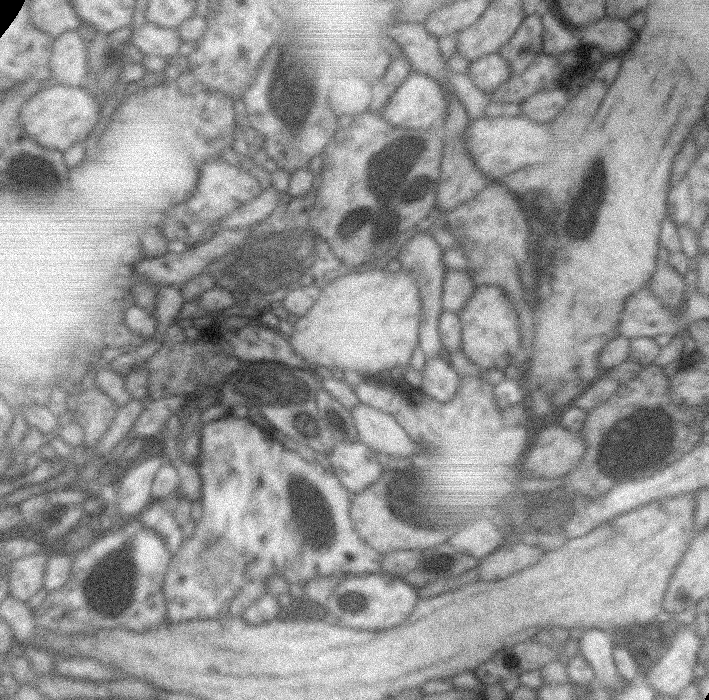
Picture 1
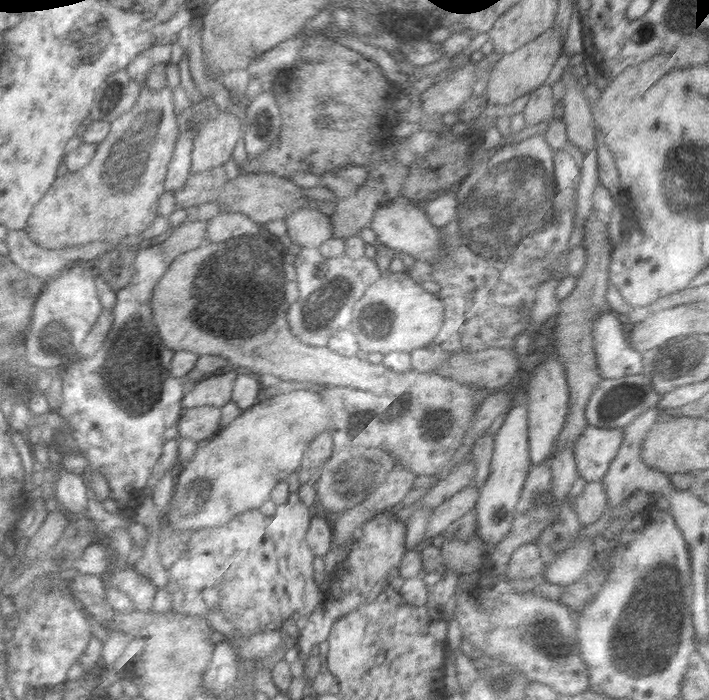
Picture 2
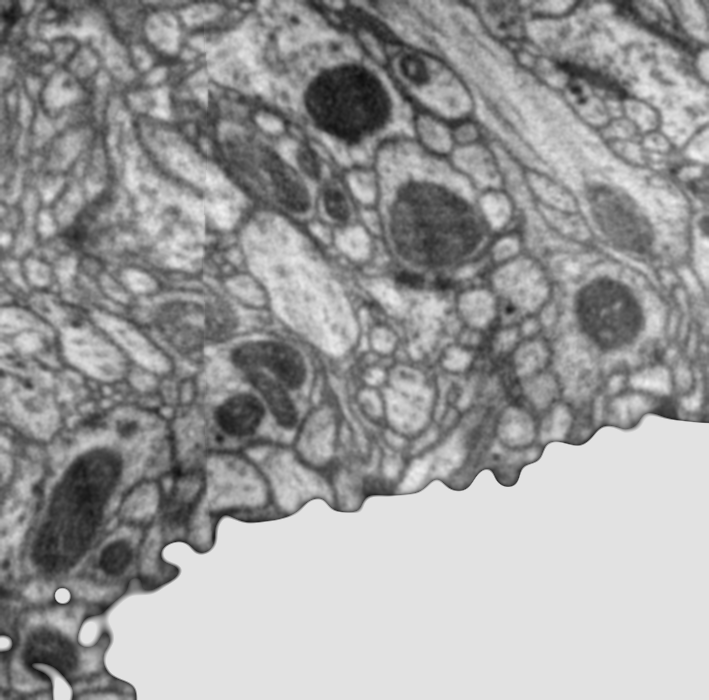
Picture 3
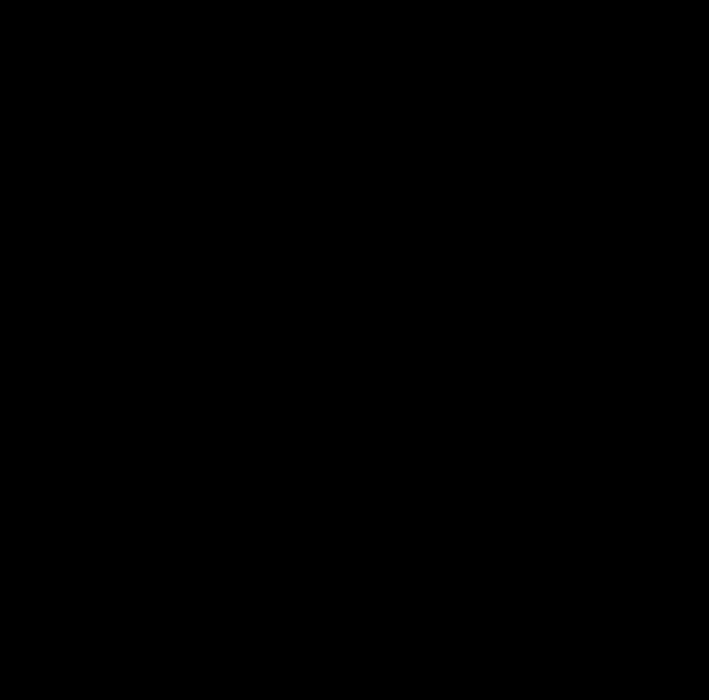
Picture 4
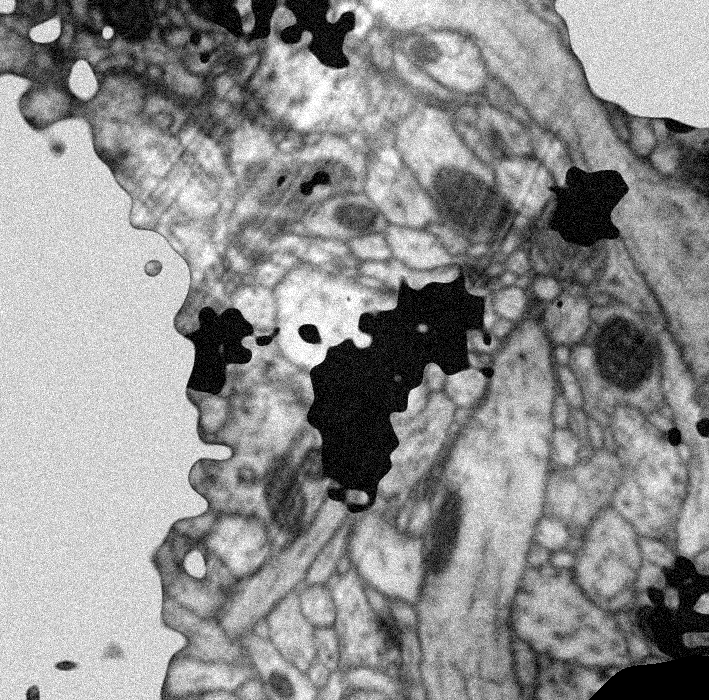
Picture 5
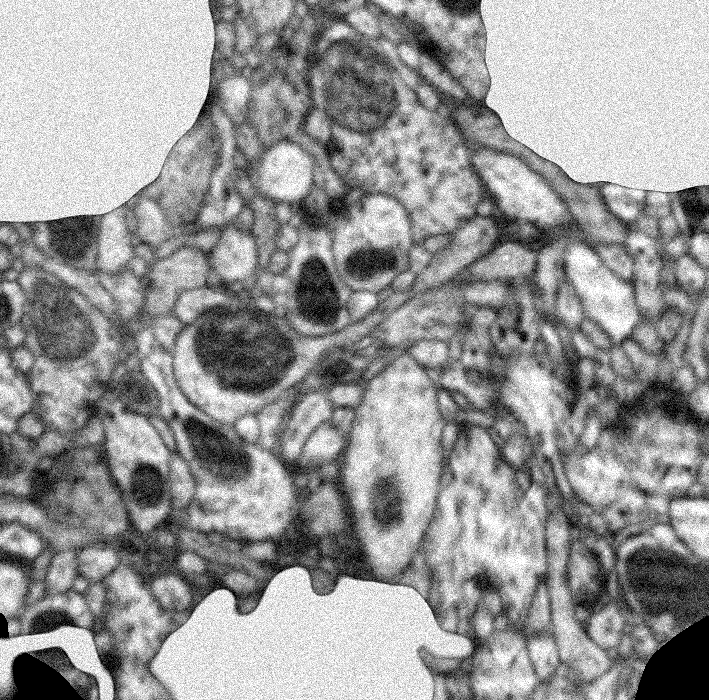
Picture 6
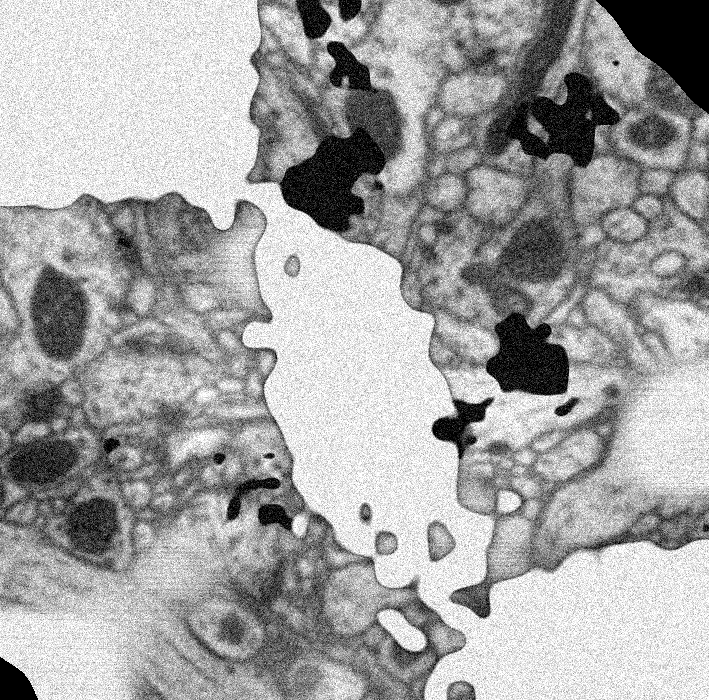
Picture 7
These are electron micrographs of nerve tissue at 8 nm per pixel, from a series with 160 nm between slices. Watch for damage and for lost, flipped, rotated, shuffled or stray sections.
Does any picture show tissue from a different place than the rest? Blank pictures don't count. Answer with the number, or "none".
none

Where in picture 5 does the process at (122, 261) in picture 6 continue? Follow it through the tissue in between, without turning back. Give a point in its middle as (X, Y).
(551, 153)

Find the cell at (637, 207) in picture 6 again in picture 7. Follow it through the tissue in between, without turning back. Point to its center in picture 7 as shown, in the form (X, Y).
(627, 225)

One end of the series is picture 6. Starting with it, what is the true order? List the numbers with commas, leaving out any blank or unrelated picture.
6, 2, 3, 1, 5, 7

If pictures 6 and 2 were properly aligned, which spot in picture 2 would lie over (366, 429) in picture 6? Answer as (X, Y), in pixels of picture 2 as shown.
(225, 441)

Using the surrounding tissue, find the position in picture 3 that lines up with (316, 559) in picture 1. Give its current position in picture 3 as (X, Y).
(365, 76)

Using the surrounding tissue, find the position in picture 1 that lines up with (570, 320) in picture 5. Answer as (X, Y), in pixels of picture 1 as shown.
(572, 445)

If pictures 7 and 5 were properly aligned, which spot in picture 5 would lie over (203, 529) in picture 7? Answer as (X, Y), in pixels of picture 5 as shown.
(281, 65)

